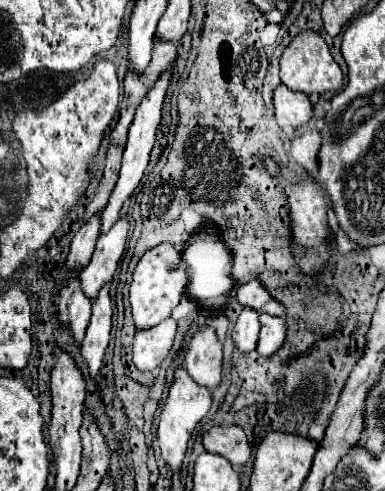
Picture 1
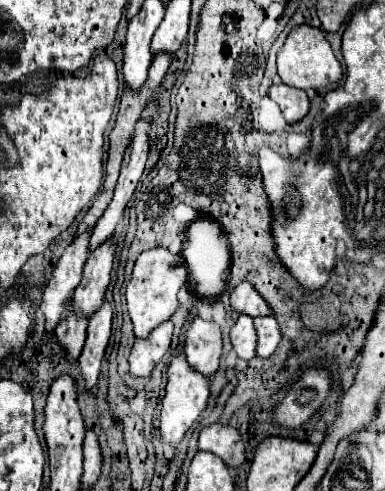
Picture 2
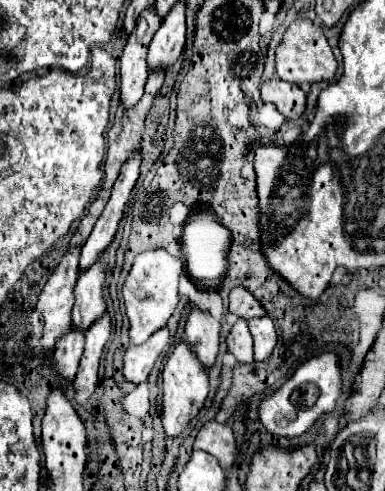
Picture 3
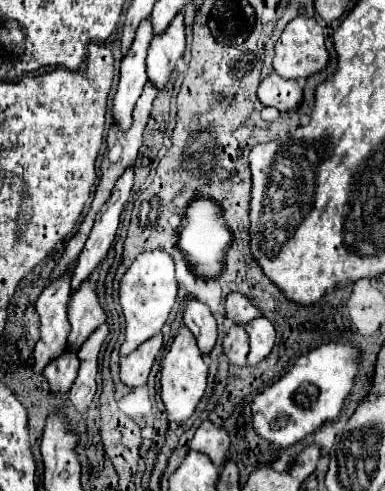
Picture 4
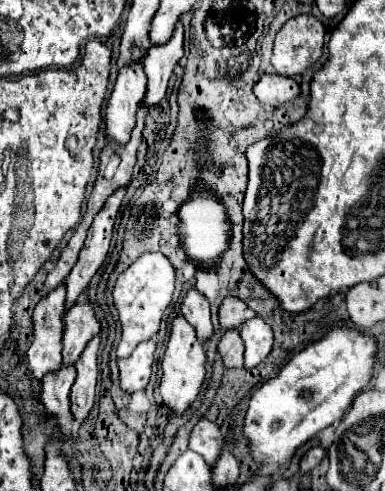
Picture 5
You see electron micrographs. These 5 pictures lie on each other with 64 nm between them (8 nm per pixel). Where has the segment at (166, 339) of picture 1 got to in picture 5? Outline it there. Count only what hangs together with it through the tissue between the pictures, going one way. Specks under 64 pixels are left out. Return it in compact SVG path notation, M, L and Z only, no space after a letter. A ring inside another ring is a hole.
M150 338L148 342L142 342L130 358L118 360L120 388L124 392L134 394L134 392L140 392L148 386L148 380L152 374L154 350L156 350L156 338Z

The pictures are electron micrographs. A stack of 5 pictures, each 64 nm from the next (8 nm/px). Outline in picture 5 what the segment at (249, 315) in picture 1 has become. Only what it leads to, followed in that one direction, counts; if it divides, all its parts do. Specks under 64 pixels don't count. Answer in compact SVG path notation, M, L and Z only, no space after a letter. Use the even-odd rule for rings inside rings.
M228 330L220 342L218 342L218 354L222 356L224 368L242 368L242 354L244 354L244 344L240 340L240 334L236 330Z

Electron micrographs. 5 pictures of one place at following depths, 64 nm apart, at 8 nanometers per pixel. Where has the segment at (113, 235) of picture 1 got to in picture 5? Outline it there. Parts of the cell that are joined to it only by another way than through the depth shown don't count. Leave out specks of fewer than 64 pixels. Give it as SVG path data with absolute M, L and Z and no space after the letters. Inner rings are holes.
M82 296L64 316L64 336L62 336L62 356L64 364L74 364L84 352L86 344L100 332L100 322L94 314L92 304Z

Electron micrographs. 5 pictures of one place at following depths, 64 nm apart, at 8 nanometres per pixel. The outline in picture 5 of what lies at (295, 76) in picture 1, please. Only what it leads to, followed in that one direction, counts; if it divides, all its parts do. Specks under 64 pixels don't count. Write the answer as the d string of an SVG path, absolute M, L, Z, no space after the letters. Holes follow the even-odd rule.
M298 14L282 24L274 38L272 66L282 76L298 76L322 56L324 24L312 14Z

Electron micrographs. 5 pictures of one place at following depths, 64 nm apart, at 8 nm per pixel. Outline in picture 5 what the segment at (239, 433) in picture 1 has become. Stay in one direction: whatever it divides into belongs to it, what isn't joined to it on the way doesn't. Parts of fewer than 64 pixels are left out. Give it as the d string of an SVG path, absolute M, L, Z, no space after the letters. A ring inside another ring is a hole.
M200 418L190 432L190 450L198 452L206 460L206 464L212 466L218 460L222 448L224 438L220 434L220 428L214 422Z

